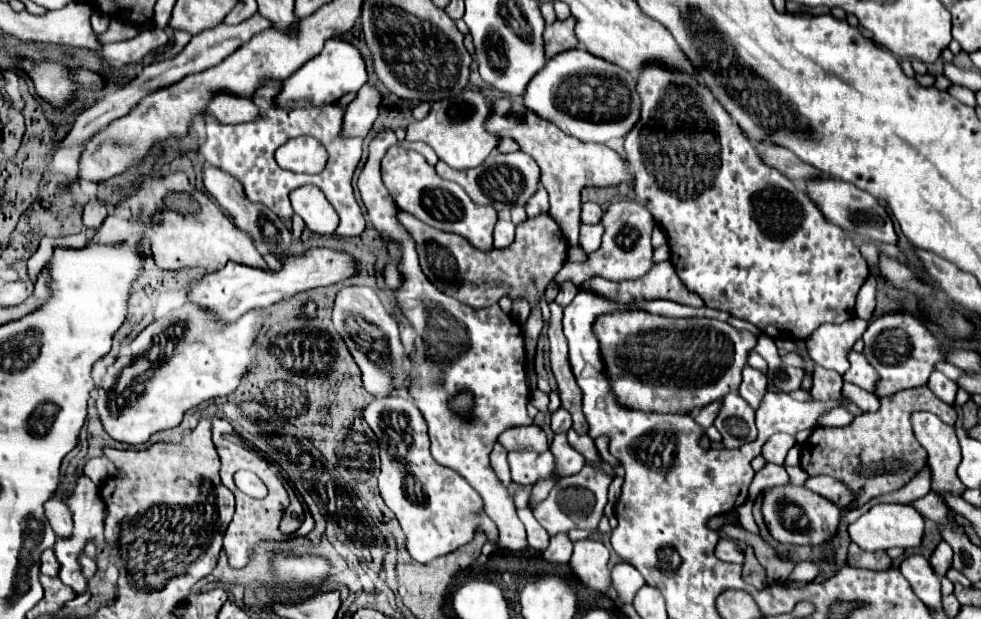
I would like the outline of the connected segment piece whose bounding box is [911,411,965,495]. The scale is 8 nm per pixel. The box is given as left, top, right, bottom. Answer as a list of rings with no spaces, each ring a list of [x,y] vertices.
[[[911,413],[911,425],[917,441],[925,447],[929,455],[929,465],[933,471],[933,491],[947,493],[953,491],[961,495],[965,485],[957,477],[957,465],[961,463],[959,441],[955,427],[943,423],[933,413]]]

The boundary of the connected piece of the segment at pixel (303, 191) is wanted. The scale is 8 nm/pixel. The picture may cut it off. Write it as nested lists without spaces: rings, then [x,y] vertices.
[[[299,187],[291,193],[291,205],[299,217],[307,223],[307,227],[315,233],[335,233],[339,225],[339,215],[333,205],[325,199],[325,195],[311,187]]]

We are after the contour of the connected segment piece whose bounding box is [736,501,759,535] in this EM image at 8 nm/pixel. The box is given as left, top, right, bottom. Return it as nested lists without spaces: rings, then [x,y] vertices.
[[[747,501],[745,504],[738,507],[736,510],[739,515],[739,522],[742,527],[753,534],[759,535],[759,528],[755,523],[752,515],[753,504],[754,502]]]

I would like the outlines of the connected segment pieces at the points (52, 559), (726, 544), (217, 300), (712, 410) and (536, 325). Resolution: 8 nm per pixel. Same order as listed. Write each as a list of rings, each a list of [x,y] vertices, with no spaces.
[[[47,549],[41,555],[41,573],[49,575],[49,577],[57,577],[59,575],[59,561],[57,561],[53,549]]]
[[[723,537],[715,549],[715,557],[723,559],[727,563],[737,563],[743,565],[745,563],[745,551],[737,541],[731,541],[727,537]]]
[[[309,249],[299,255],[279,257],[277,271],[263,271],[241,263],[227,263],[223,269],[211,273],[205,281],[193,283],[189,301],[197,303],[199,307],[205,307],[217,317],[227,317],[227,321],[235,321],[243,313],[257,307],[269,307],[273,303],[279,303],[287,295],[297,295],[301,291],[309,291],[315,287],[335,285],[359,273],[361,273],[361,267],[357,259],[347,253],[333,251],[333,249]]]
[[[719,401],[719,403],[705,405],[703,409],[699,409],[699,411],[695,413],[695,421],[697,421],[703,429],[707,429],[707,427],[711,427],[711,425],[713,425],[713,421],[715,421],[715,417],[717,417],[719,409],[721,409],[721,401]]]
[[[537,307],[537,311],[533,311],[531,317],[527,319],[527,323],[523,327],[523,335],[525,337],[539,337],[541,327],[543,327],[543,317],[541,317],[541,309]]]

